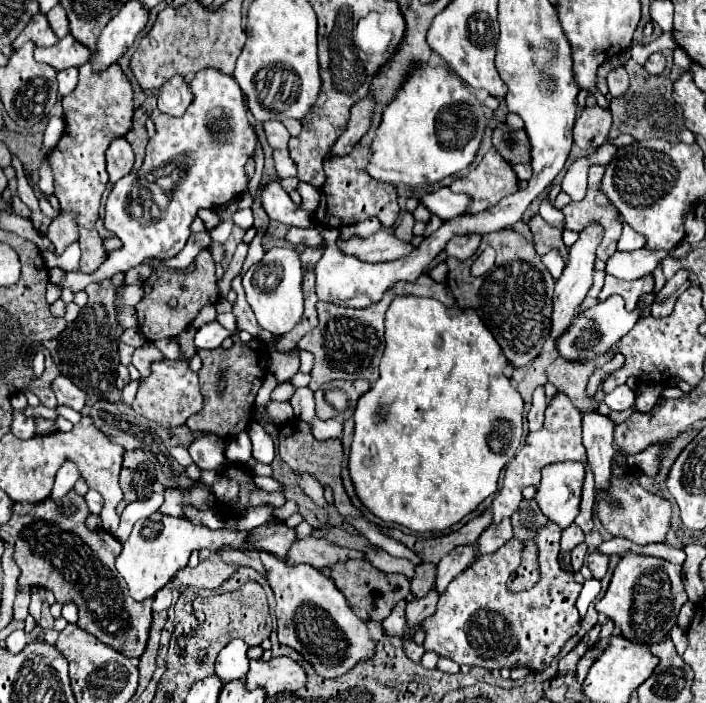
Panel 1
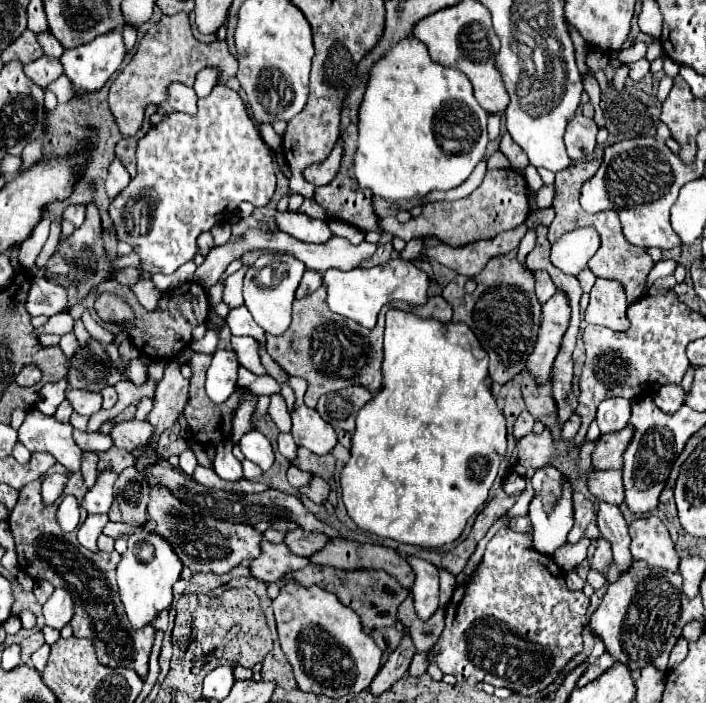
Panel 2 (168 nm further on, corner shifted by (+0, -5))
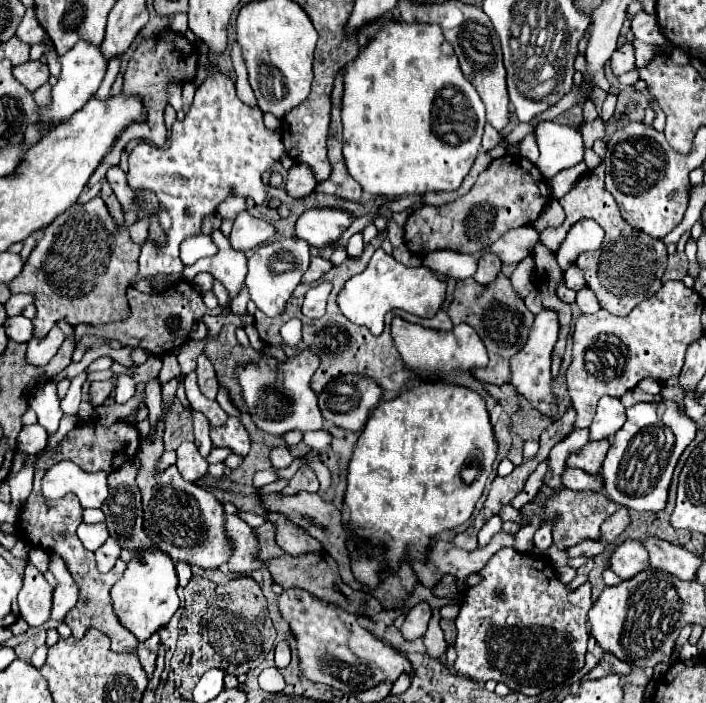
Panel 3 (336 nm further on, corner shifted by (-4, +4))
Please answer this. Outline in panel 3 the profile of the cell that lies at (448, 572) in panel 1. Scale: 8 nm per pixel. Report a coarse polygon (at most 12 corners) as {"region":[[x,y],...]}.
{"region":[[419,603],[407,615],[401,633],[405,641],[425,635],[431,619],[427,603]]}

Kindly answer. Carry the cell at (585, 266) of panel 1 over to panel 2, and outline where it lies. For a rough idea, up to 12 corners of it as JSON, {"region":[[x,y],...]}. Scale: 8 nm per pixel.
{"region":[[559,290],[543,306],[539,338],[527,368],[545,382],[571,318]]}

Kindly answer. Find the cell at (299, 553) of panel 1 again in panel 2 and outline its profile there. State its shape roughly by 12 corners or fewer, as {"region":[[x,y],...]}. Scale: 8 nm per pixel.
{"region":[[263,542],[251,574],[263,582],[309,566],[287,544]]}

